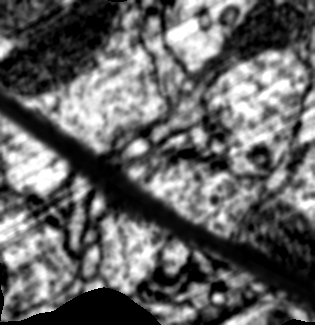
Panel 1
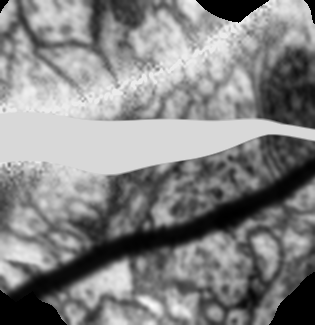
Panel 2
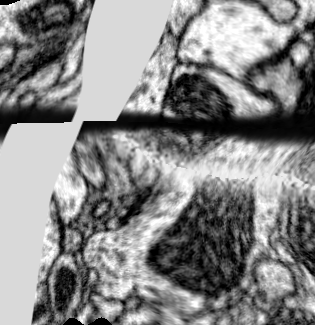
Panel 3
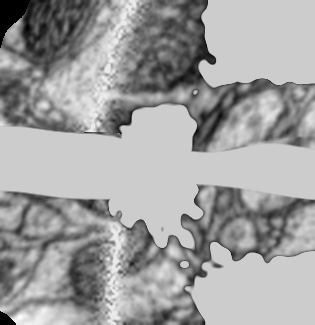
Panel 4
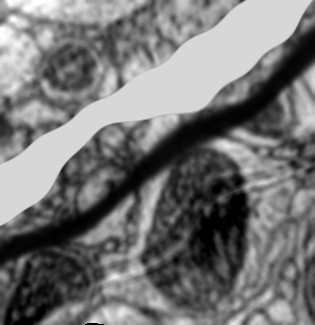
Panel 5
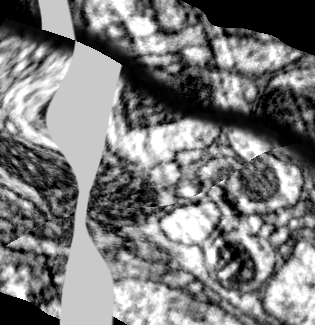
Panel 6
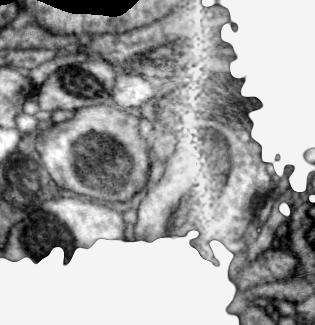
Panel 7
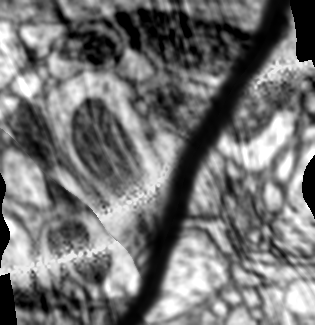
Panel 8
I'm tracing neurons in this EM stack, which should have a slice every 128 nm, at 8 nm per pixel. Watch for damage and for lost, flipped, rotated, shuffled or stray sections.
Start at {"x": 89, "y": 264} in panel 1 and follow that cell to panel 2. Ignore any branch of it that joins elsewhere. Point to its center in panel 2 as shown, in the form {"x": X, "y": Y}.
{"x": 215, "y": 311}

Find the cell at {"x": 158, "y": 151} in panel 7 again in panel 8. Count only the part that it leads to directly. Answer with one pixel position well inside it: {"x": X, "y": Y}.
{"x": 165, "y": 141}

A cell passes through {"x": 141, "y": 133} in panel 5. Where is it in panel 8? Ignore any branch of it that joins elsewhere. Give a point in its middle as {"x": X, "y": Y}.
{"x": 132, "y": 64}

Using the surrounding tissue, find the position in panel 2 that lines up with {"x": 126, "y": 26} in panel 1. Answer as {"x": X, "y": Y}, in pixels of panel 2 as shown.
{"x": 9, "y": 59}

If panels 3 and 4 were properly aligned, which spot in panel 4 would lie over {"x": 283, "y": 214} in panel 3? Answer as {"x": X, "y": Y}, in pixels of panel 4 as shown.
{"x": 88, "y": 44}

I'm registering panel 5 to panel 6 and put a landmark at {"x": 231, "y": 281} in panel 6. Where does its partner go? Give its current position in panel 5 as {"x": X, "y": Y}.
{"x": 71, "y": 54}

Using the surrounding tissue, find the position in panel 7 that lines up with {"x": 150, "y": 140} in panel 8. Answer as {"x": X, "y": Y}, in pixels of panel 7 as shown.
{"x": 160, "y": 142}

